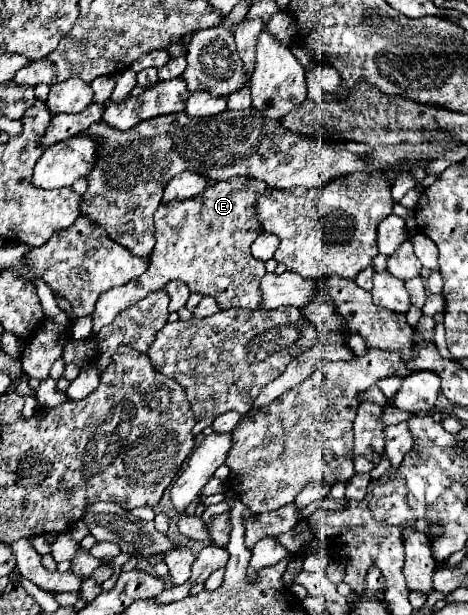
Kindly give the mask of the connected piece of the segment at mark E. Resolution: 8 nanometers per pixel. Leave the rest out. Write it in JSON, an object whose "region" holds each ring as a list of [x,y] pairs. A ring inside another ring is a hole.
{"region":[[[228,179],[210,185],[198,197],[160,203],[154,217],[156,249],[150,257],[148,269],[136,281],[122,287],[112,287],[100,295],[92,313],[92,333],[98,333],[104,325],[112,323],[120,311],[144,299],[148,293],[162,289],[174,279],[186,283],[190,293],[216,297],[220,309],[259,309],[262,297],[258,283],[266,269],[262,261],[252,257],[250,245],[262,233],[254,203],[264,191],[266,183],[258,179]]]}

